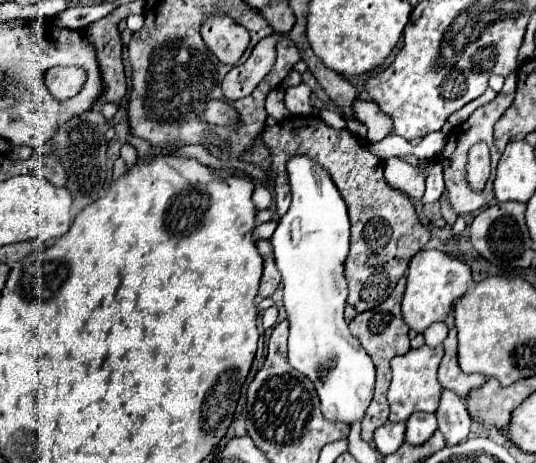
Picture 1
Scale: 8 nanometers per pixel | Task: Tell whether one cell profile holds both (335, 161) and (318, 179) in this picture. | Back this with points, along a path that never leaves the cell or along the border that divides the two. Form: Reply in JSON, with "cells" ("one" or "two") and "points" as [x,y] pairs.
{"cells":"two","points":[[289,206],[291,195],[289,175],[286,171],[287,162],[297,156],[306,156],[327,170],[347,207]]}

